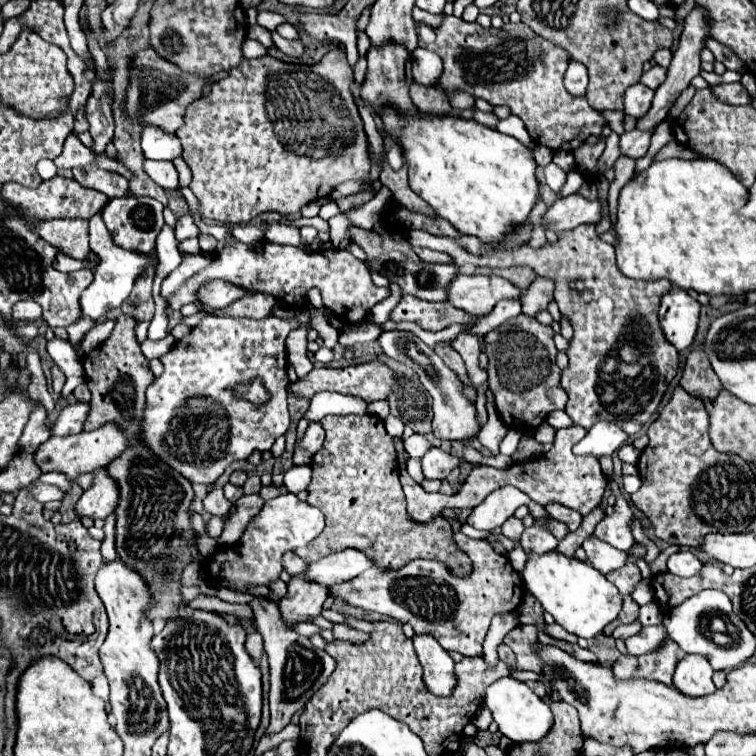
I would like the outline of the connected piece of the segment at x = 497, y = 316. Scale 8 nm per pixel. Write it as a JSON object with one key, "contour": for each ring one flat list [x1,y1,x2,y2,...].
{"contour":[[513,298,513,300,501,300,497,302,497,306,485,316,479,320,477,326,471,328,471,332,477,332,477,334,487,334,489,330,497,328,499,324,507,322,509,318,515,318,521,314,521,298]]}

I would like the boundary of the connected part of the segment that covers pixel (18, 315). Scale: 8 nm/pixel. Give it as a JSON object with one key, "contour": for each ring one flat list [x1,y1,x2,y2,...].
{"contour":[[17,302,13,306,13,318,25,320,25,322,35,322,41,318,41,306,37,302]]}

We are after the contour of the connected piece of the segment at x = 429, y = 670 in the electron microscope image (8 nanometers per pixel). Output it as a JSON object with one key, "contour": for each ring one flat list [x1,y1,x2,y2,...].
{"contour":[[415,634,413,646,423,666,423,680,427,688,437,696,451,694,455,686,455,662,451,660,451,656,445,650,441,650,441,646,437,646,437,640,429,638,429,634]]}

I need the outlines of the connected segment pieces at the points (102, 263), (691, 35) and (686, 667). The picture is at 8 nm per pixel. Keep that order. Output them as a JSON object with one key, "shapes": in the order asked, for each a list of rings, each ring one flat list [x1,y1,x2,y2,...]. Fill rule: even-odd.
{"shapes":[[[93,216,89,220,89,242,91,242,91,250,99,256,99,266,95,270,95,278,93,282,85,288,85,292,81,294,81,314,93,320,101,320,109,310,119,308,131,294,135,280,149,268,153,266,153,262,157,260,155,256,149,254,137,254,137,252,129,252,119,248,111,234,107,232,101,216]],[[693,10,687,18,685,18,685,26,683,26,683,32,681,32,681,38,679,38,679,46,673,54,673,60,669,64,669,72,667,72,667,80,655,90,655,98,653,98,653,104,649,108,649,112,637,120,637,130,653,130,657,128,665,118,667,118,667,112,669,108,673,106,673,102,677,100,677,96,691,84,691,78,695,78,701,68,701,60,699,60,699,52,703,50,703,42,707,38,707,30,705,30,705,14,701,10]],[[687,654,683,660,679,660,673,676,673,686,687,694,687,696,707,696,715,692,715,684,711,680,713,668,709,666,707,658,697,654]]]}

